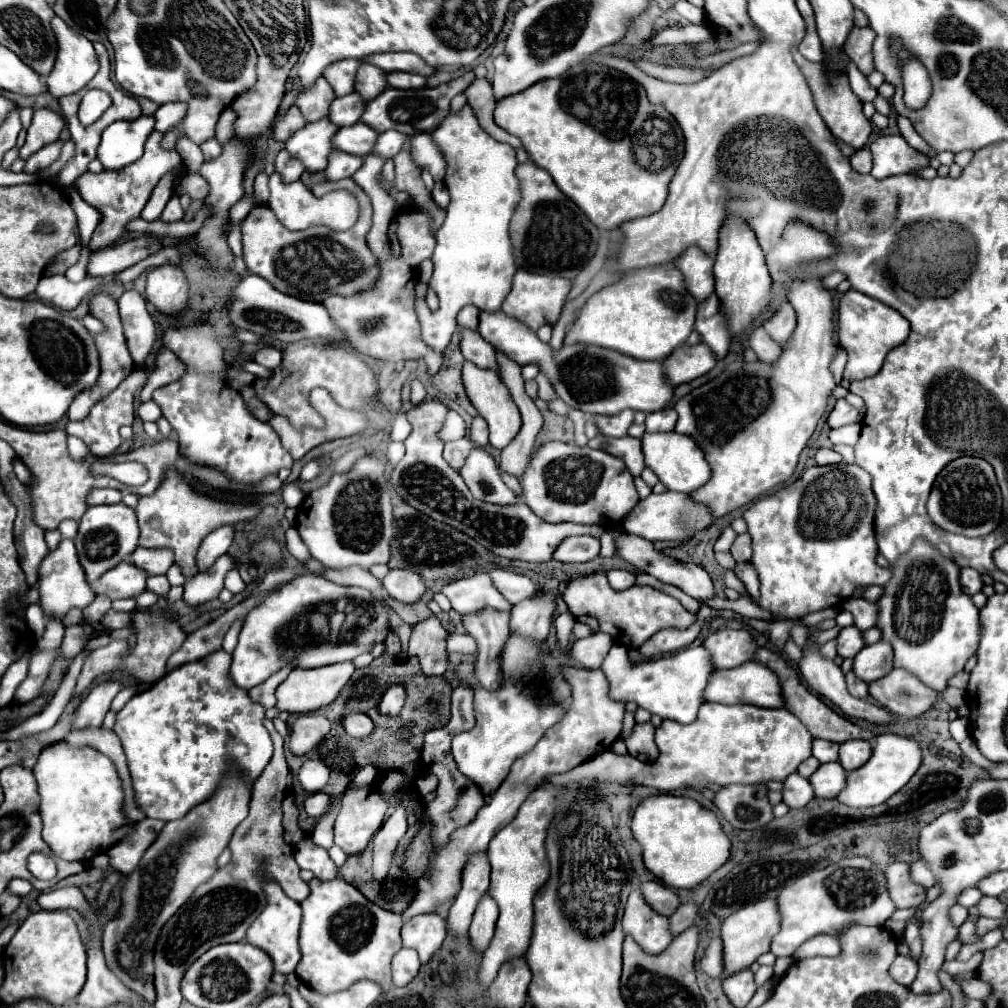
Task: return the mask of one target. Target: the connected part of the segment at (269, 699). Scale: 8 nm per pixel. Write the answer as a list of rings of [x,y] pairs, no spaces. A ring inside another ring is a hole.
[[[285,664],[283,668],[279,668],[279,672],[271,674],[263,684],[255,686],[249,690],[249,698],[253,698],[255,702],[259,704],[265,704],[267,708],[269,706],[275,706],[275,688],[287,678],[287,674],[293,670],[293,664]]]

